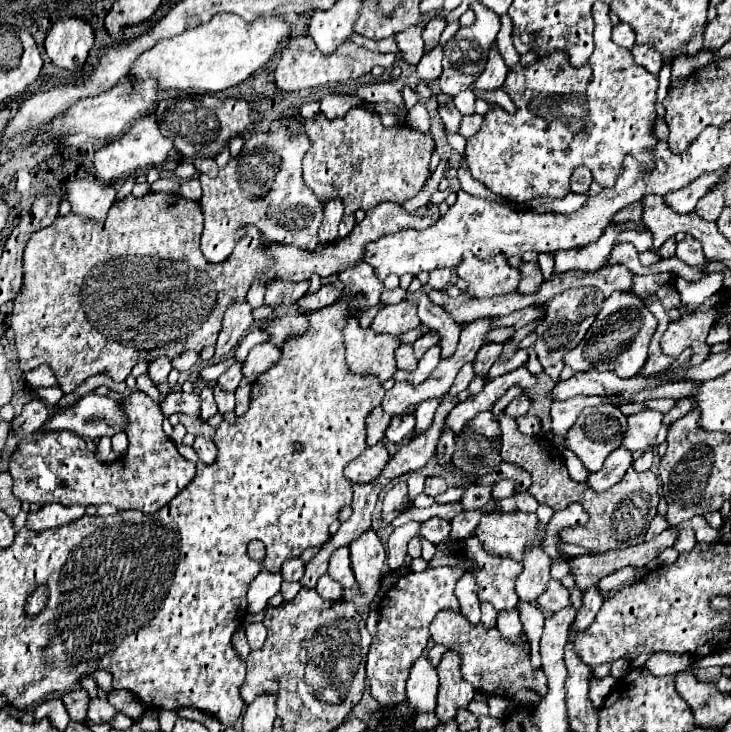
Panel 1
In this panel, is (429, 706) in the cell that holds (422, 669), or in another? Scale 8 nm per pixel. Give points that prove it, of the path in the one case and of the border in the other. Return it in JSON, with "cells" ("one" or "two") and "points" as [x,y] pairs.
{"cells":"one","points":[[427,688]]}

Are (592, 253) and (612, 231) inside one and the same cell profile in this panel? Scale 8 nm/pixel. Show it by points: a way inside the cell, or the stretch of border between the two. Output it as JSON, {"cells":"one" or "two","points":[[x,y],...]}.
{"cells":"one","points":[[604,245]]}

